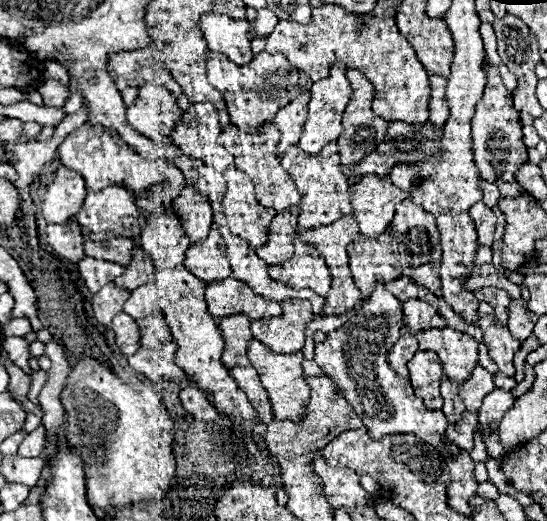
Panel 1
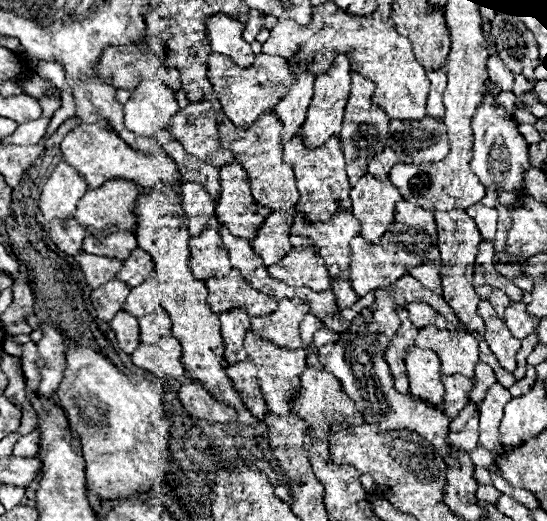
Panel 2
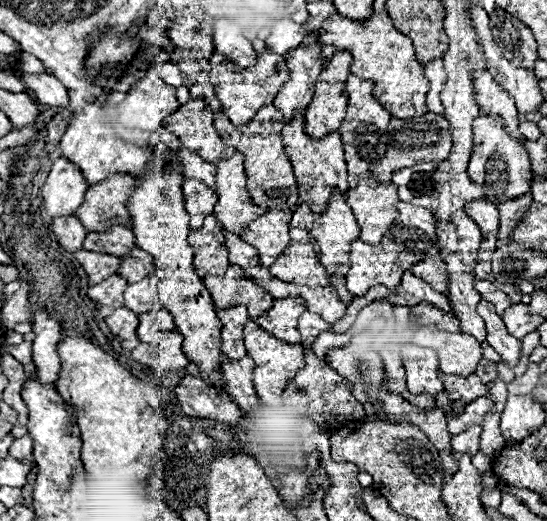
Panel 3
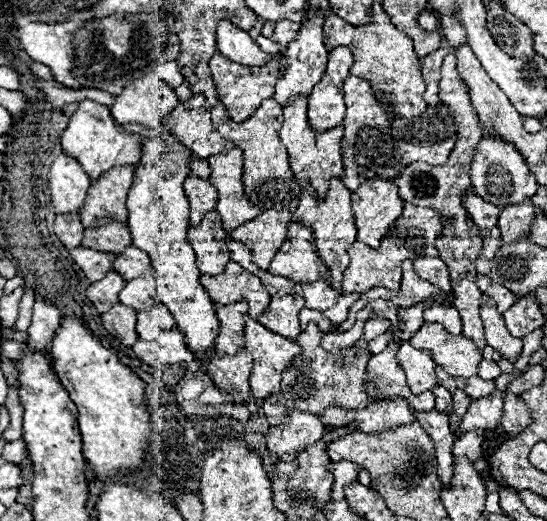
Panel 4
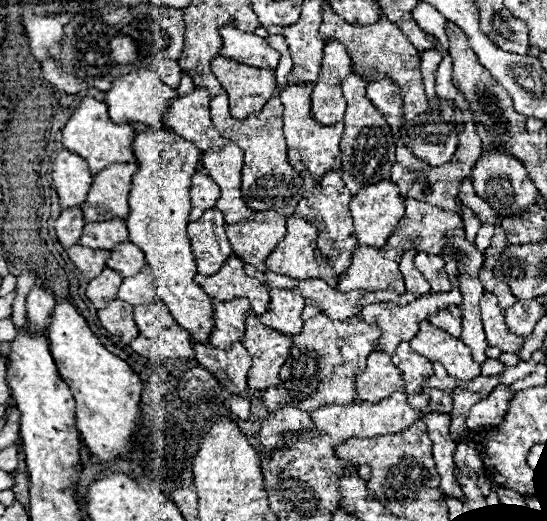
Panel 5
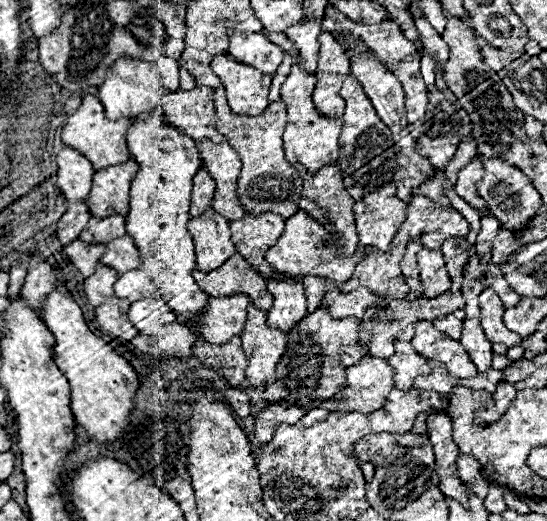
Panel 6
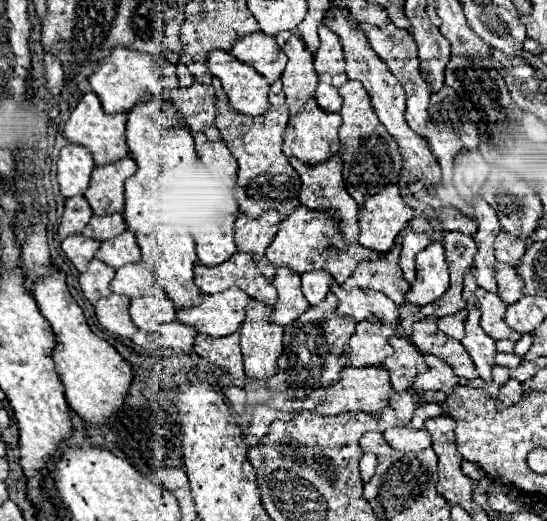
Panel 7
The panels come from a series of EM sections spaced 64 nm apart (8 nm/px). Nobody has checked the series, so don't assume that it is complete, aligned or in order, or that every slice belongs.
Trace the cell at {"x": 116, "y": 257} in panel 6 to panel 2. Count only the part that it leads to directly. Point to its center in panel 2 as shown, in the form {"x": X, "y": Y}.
{"x": 139, "y": 268}

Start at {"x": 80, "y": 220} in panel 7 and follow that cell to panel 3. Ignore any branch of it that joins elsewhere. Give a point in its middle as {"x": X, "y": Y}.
{"x": 70, "y": 234}

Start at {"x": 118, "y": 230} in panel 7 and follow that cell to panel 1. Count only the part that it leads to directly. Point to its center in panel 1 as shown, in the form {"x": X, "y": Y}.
{"x": 117, "y": 250}

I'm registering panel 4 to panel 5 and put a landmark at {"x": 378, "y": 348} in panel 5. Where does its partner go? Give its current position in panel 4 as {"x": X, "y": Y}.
{"x": 378, "y": 348}

